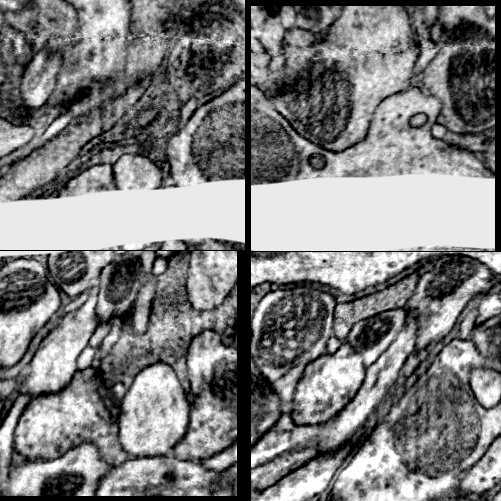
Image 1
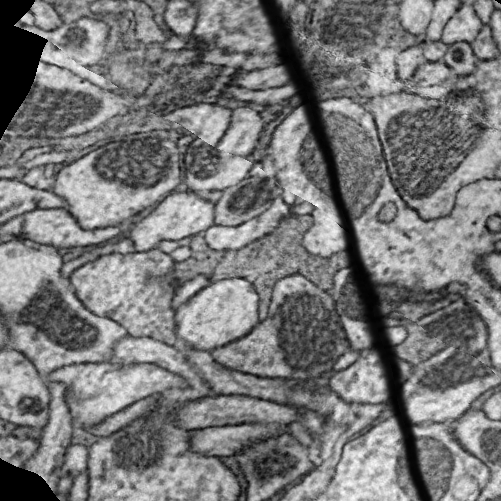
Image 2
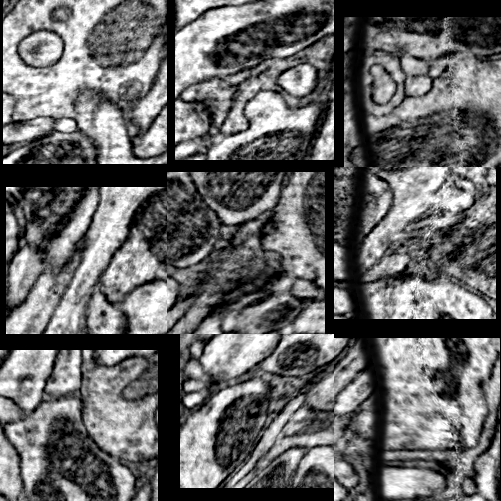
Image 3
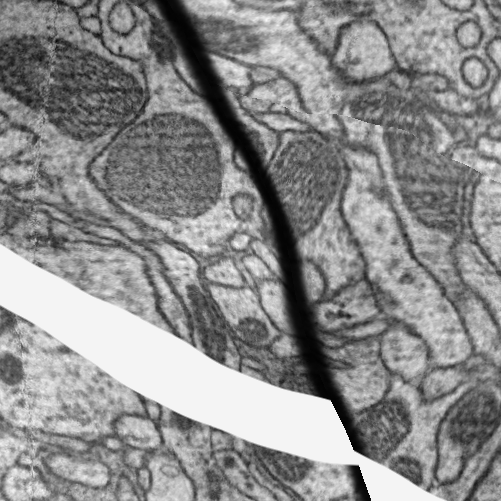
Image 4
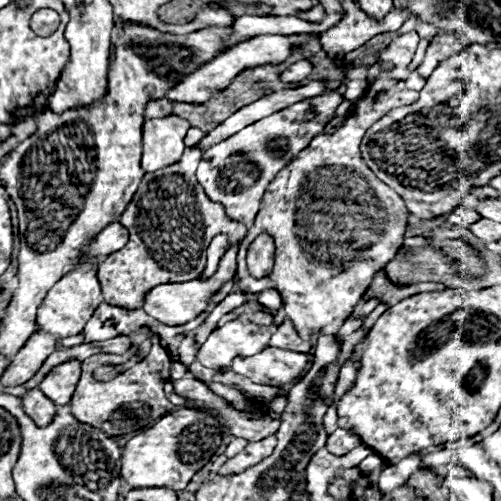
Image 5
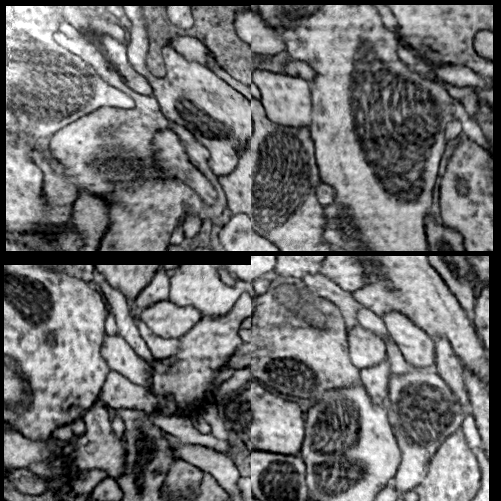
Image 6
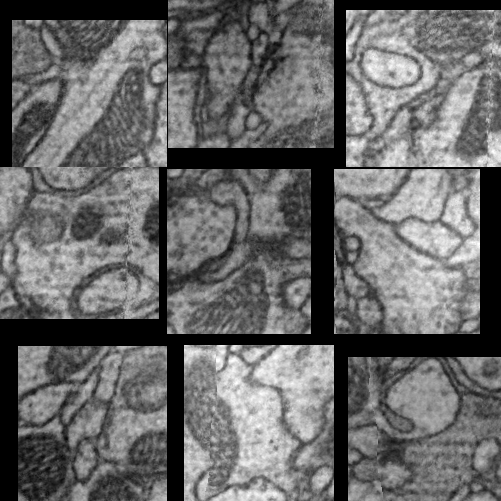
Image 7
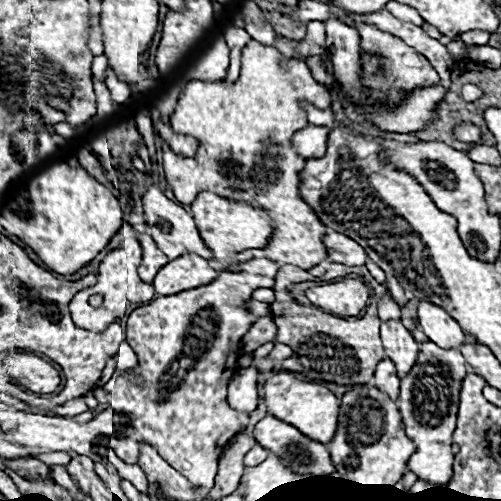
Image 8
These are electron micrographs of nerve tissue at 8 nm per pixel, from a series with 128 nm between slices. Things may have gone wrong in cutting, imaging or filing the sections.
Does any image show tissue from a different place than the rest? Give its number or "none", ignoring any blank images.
none

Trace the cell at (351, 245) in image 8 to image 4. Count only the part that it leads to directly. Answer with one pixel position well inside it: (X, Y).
(412, 297)

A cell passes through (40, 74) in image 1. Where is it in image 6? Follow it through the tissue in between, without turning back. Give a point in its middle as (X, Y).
(97, 447)

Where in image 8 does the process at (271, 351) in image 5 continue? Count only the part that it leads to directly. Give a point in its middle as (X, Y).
(193, 271)

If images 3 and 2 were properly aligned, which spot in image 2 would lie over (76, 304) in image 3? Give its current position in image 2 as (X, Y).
(187, 377)

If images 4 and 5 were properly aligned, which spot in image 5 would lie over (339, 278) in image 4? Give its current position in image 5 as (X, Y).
(116, 288)

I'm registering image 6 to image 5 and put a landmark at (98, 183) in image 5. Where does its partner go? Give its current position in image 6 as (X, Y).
(355, 141)

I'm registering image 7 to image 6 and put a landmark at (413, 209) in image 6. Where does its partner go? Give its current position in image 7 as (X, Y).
(59, 95)

